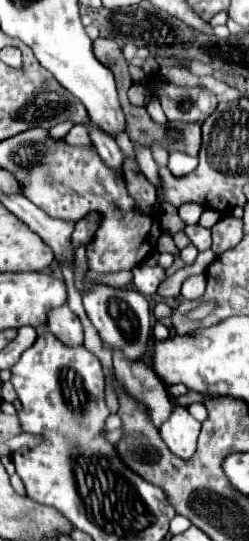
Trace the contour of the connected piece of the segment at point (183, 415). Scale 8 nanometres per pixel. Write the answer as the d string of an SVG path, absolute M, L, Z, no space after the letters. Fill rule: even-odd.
M175 406L169 422L161 426L161 438L177 458L189 460L195 454L199 430L201 424L187 412L187 408Z

